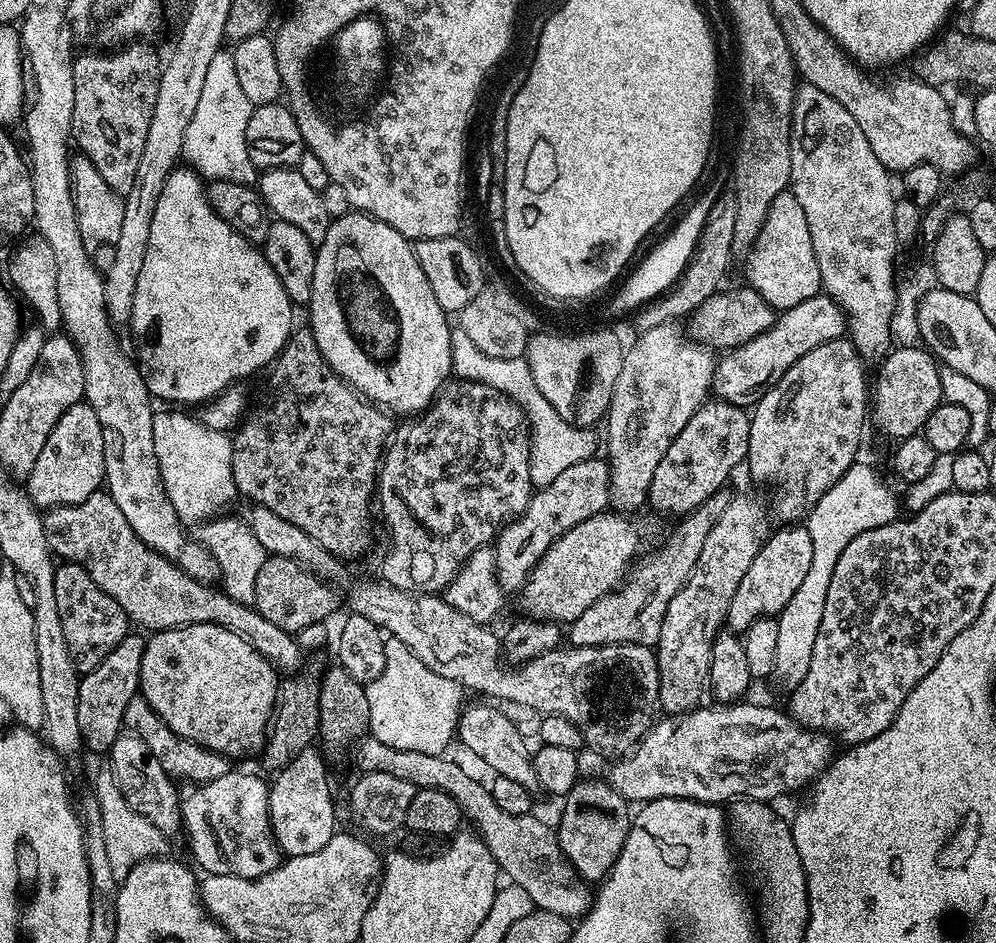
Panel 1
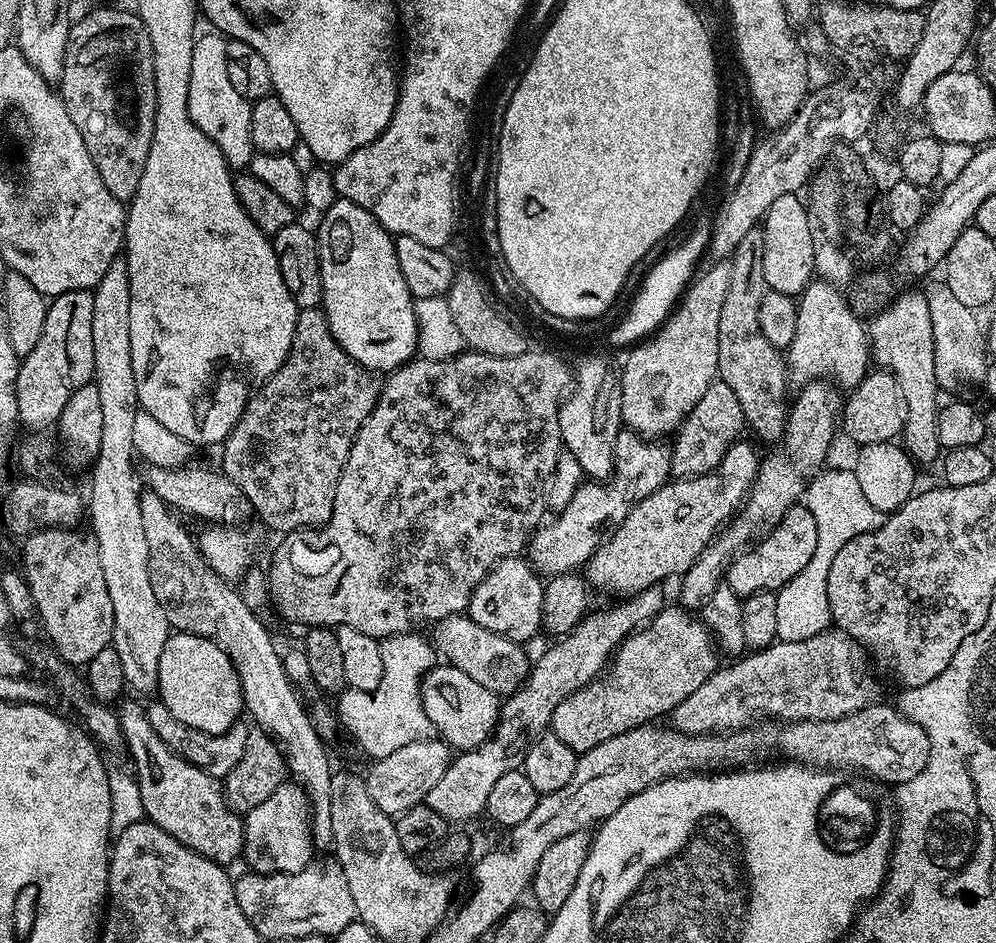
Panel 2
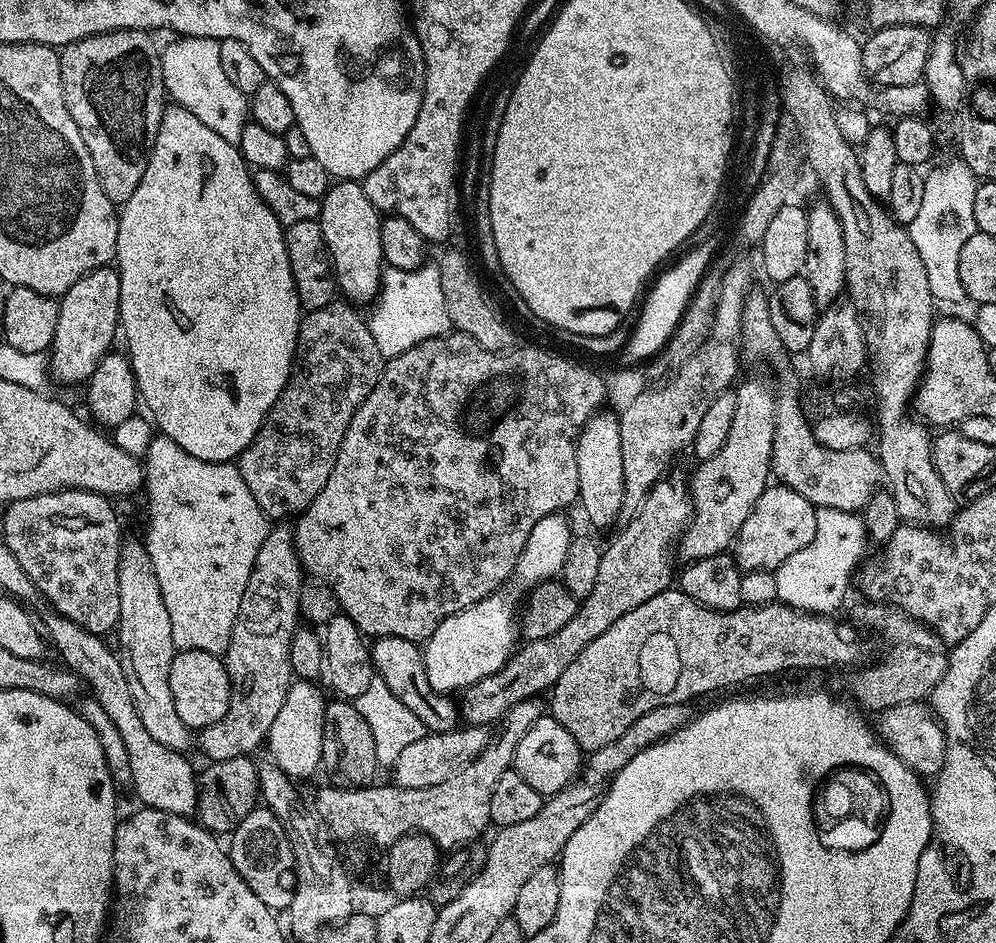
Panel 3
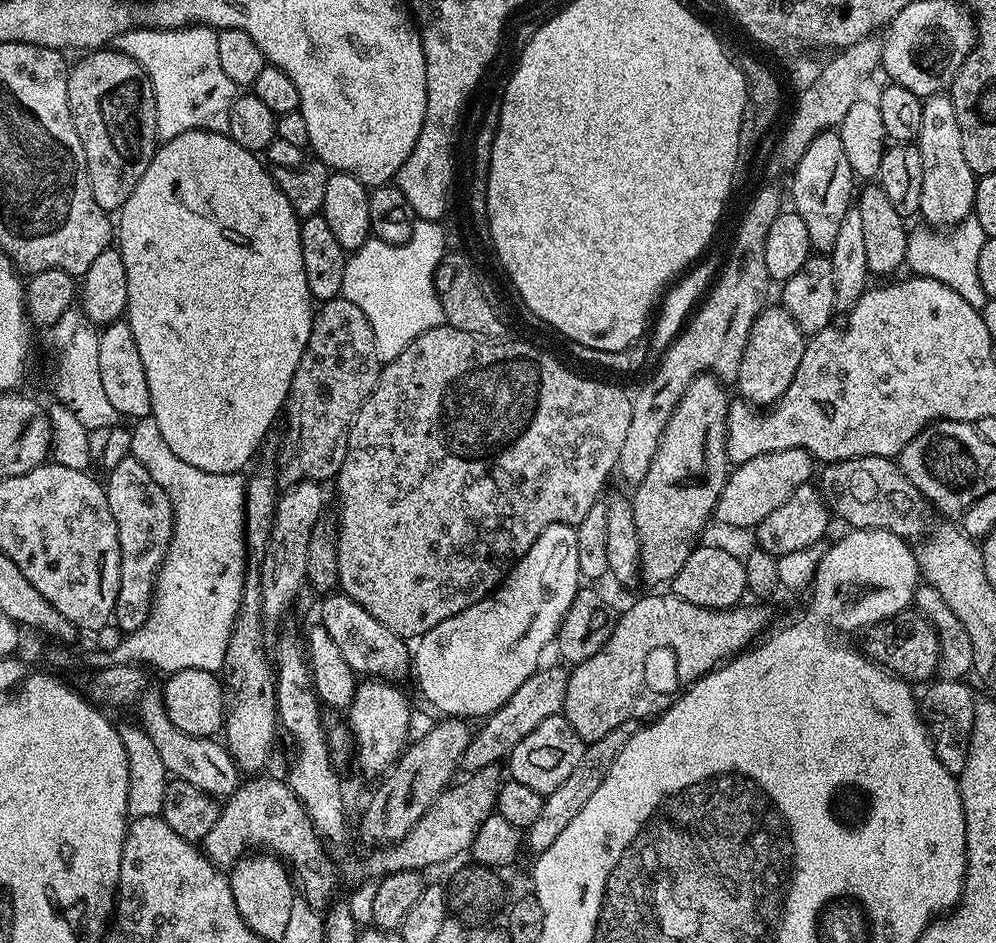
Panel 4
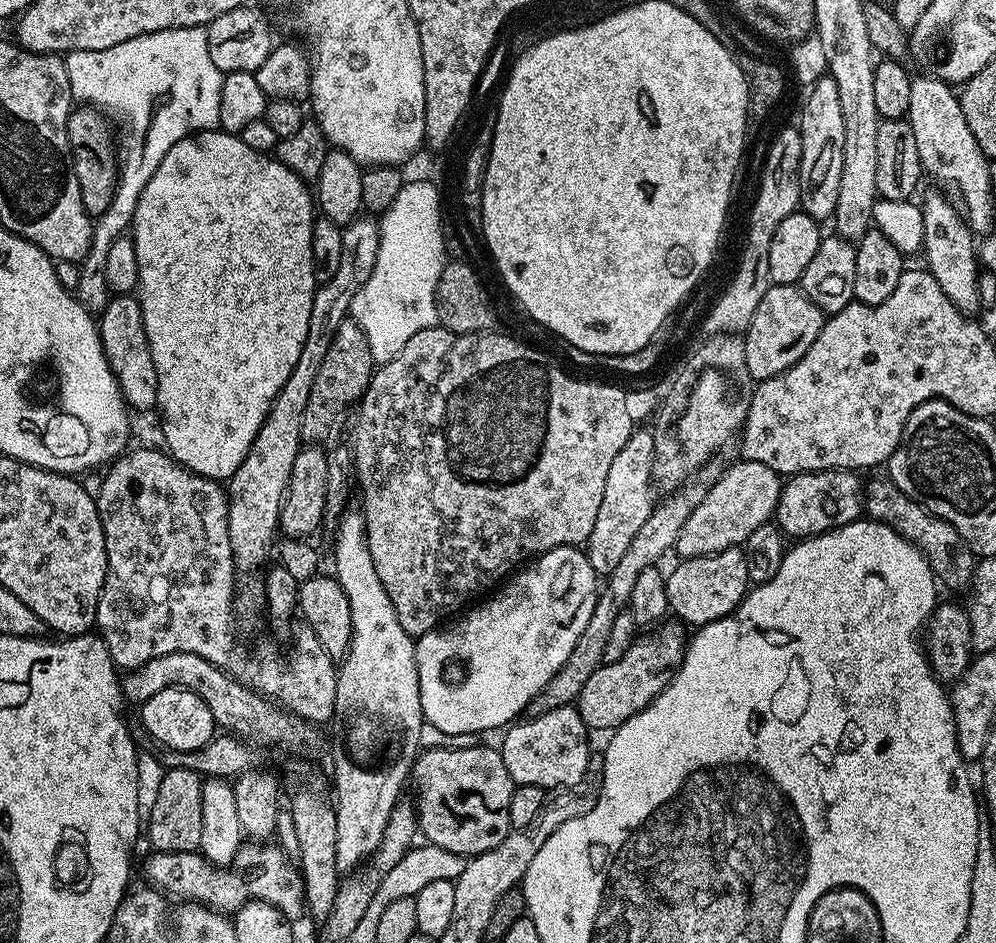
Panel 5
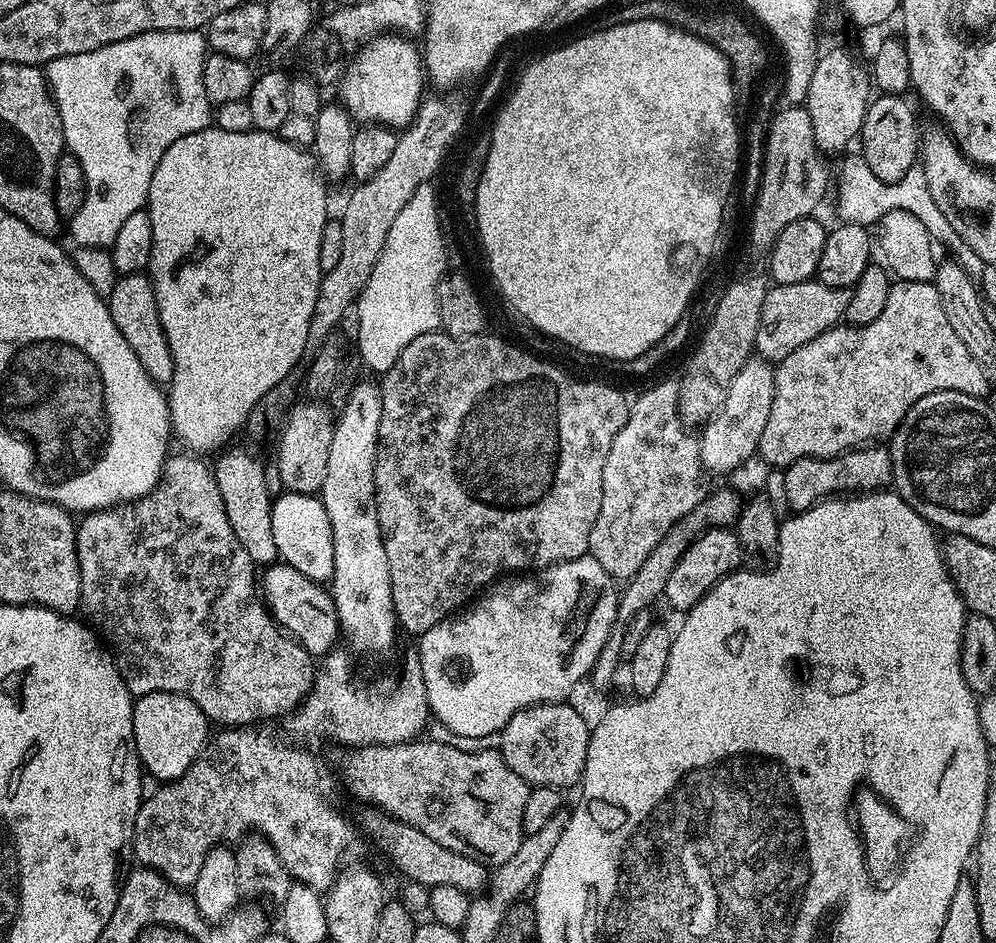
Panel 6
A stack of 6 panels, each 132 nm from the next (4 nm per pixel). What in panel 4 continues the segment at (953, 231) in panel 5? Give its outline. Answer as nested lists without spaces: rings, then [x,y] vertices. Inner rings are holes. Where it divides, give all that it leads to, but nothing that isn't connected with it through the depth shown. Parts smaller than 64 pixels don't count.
[[[937,94],[924,100],[922,130],[914,143],[920,149],[922,158],[919,215],[924,216],[923,223],[936,230],[944,230],[971,217],[978,177],[970,170],[970,166],[966,166],[966,154],[962,154],[962,130],[958,130],[958,114],[954,114],[951,95]]]

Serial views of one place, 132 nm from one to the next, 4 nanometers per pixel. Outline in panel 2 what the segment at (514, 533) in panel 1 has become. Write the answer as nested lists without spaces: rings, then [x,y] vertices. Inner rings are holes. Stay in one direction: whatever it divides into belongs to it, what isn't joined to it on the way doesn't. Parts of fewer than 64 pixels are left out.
[[[621,430],[614,442],[612,454],[612,475],[604,482],[584,482],[580,488],[574,490],[574,498],[570,498],[561,512],[551,517],[552,521],[541,523],[532,534],[532,539],[526,545],[526,559],[541,577],[551,578],[560,576],[564,572],[576,572],[580,567],[587,565],[588,559],[597,552],[606,537],[615,532],[618,525],[630,514],[630,510],[642,498],[650,498],[654,490],[667,484],[672,476],[672,450],[667,443],[645,440],[635,432]]]

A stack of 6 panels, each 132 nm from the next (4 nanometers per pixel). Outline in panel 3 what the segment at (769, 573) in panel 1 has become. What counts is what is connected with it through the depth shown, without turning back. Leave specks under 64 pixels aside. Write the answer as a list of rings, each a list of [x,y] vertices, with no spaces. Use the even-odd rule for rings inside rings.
[[[779,482],[773,483],[754,502],[754,510],[750,510],[750,518],[742,522],[742,530],[734,541],[734,559],[736,565],[744,572],[754,570],[775,570],[786,562],[786,558],[798,554],[814,539],[814,530],[818,530],[816,505],[810,503],[802,494],[790,490]]]

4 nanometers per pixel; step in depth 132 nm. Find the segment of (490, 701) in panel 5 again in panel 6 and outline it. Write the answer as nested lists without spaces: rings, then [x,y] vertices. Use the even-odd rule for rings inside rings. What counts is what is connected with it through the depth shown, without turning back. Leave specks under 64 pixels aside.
[[[590,554],[564,560],[560,564],[551,564],[550,567],[533,571],[531,574],[512,574],[507,578],[497,579],[475,602],[469,603],[463,610],[446,617],[442,622],[430,626],[430,630],[426,630],[419,637],[418,655],[422,666],[422,678],[426,682],[426,698],[431,715],[439,723],[454,730],[454,734],[462,734],[466,738],[492,738],[506,726],[506,722],[510,722],[510,718],[514,718],[514,714],[518,714],[524,708],[567,701],[568,695],[575,690],[576,683],[591,673],[595,660],[603,650],[612,625],[616,623],[617,601],[618,588],[612,576],[606,574],[606,570],[602,570],[602,562],[598,562]]]

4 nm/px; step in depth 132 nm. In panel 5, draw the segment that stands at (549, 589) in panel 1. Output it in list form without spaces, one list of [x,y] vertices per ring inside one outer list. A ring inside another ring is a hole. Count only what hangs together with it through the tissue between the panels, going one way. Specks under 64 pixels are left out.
[[[772,284],[762,294],[762,302],[758,302],[758,310],[754,310],[754,318],[750,318],[750,326],[743,333],[746,350],[746,370],[750,370],[753,381],[759,382],[782,374],[814,343],[814,338],[822,330],[826,313],[799,286],[794,284]]]

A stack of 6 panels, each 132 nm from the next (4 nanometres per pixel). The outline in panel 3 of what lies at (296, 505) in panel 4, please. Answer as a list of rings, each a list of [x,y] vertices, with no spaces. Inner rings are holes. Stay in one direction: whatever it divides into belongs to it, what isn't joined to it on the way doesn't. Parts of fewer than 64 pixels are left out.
[[[288,526],[269,527],[268,536],[262,542],[262,548],[254,561],[246,584],[241,605],[238,607],[237,620],[230,634],[229,646],[222,659],[228,670],[228,681],[232,683],[232,697],[228,703],[226,714],[218,722],[199,729],[198,748],[205,752],[209,761],[229,760],[239,756],[251,757],[256,747],[263,745],[268,739],[268,731],[273,725],[282,702],[286,699],[294,681],[290,662],[291,638],[298,627],[300,615],[300,586],[302,569],[296,556],[296,543],[292,540],[293,529]]]

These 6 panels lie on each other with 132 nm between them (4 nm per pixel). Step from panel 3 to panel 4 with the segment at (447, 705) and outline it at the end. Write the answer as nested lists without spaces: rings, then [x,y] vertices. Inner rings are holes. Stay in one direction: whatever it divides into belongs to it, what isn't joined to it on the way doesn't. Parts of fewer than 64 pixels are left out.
[[[337,590],[325,595],[318,604],[318,622],[330,634],[330,639],[338,646],[339,653],[350,670],[364,678],[396,678],[409,675],[410,648],[405,637],[396,636],[394,630],[382,626],[374,614],[370,614],[358,602],[354,602]]]

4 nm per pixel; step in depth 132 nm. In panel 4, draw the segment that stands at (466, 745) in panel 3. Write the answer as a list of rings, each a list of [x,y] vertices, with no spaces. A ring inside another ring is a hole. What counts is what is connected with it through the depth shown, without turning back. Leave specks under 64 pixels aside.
[[[564,666],[560,668],[541,667],[514,694],[505,704],[491,716],[483,721],[481,728],[475,729],[472,741],[466,746],[462,768],[465,773],[471,774],[481,772],[484,768],[491,768],[507,761],[511,756],[514,746],[526,738],[526,734],[532,733],[546,718],[559,716],[563,713],[566,702],[566,686],[568,685],[569,669]]]

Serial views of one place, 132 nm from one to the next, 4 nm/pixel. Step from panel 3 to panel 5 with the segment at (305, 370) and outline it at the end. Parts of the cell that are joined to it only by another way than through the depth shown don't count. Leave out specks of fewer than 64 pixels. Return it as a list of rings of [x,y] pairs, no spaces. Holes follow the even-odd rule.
[[[344,320],[342,326],[338,326],[338,334],[334,334],[330,342],[330,350],[326,350],[326,359],[314,377],[314,387],[310,390],[310,399],[306,401],[306,414],[302,414],[302,437],[309,445],[324,446],[339,441],[336,439],[344,423],[347,420],[349,423],[350,413],[357,407],[360,397],[372,381],[373,371],[374,361],[366,334],[362,334],[355,320]]]

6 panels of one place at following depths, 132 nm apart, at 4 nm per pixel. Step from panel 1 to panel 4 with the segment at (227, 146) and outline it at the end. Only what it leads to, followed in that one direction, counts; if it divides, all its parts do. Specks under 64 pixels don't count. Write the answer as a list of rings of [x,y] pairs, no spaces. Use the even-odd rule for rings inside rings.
[[[194,24],[187,28],[146,28],[143,30],[129,30],[123,36],[119,36],[114,42],[115,51],[126,52],[134,57],[143,68],[144,73],[148,75],[148,81],[152,84],[152,93],[154,94],[154,102],[156,103],[156,135],[161,141],[174,138],[183,132],[198,132],[207,130],[209,132],[227,133],[230,126],[230,106],[236,101],[238,95],[238,86],[234,82],[230,82],[230,78],[226,78],[226,74],[222,71],[222,62],[218,59],[218,38],[216,37],[217,29],[209,28],[206,24]]]

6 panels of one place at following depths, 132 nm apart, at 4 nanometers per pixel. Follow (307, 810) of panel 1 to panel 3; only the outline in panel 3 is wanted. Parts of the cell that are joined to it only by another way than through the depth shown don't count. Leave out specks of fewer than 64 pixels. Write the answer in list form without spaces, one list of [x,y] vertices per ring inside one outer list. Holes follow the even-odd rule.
[[[266,806],[253,808],[242,822],[236,824],[230,834],[230,855],[234,862],[234,870],[242,874],[246,886],[258,894],[262,902],[273,910],[286,910],[292,904],[296,889],[296,854],[292,851],[292,842],[288,838],[288,831],[284,823]]]

